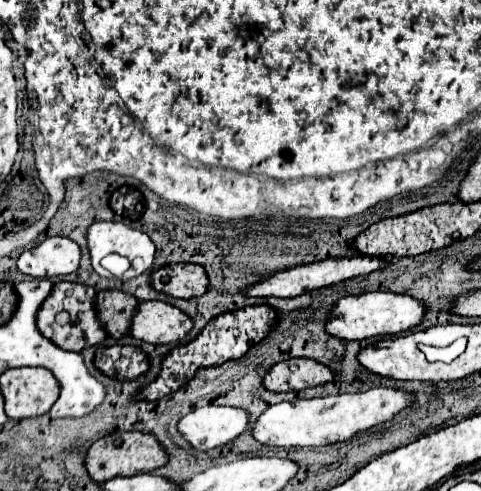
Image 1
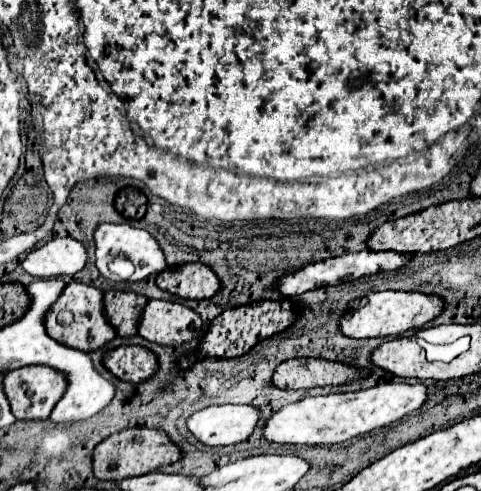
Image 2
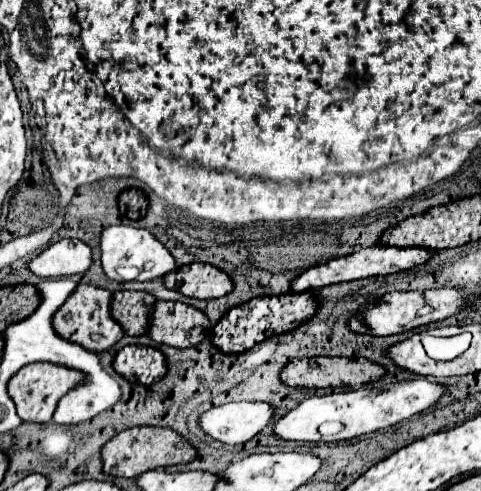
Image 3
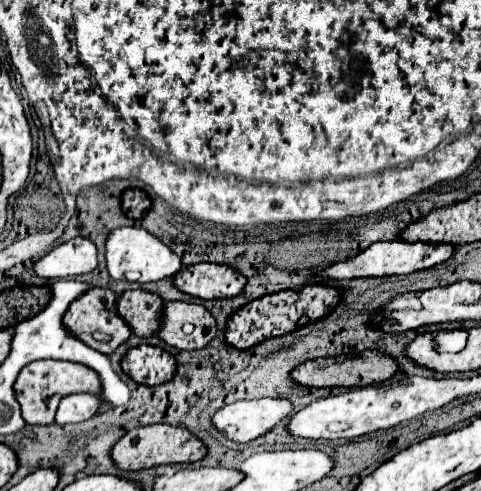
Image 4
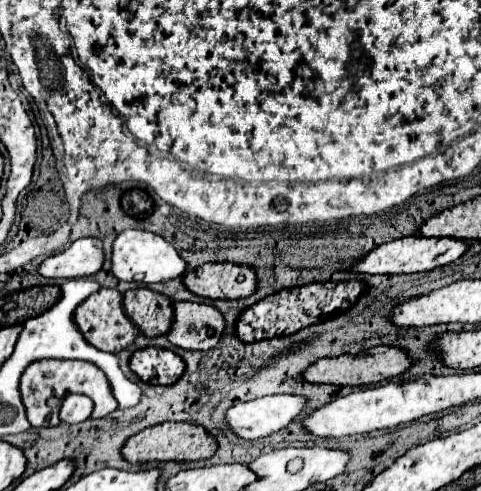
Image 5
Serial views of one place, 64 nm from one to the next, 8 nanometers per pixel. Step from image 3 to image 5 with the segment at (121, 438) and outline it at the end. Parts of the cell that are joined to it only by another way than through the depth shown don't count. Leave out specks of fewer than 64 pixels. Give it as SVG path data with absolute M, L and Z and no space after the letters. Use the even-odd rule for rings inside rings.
M162 422L150 428L144 428L130 436L122 446L122 458L130 464L142 462L192 462L192 460L206 460L216 452L216 440L196 424L188 422Z

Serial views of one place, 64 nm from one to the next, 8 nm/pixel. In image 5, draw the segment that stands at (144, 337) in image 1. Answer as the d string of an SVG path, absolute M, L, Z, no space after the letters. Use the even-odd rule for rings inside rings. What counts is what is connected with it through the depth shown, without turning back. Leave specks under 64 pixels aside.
M172 302L174 322L166 338L184 350L208 350L220 342L224 330L222 314L196 302Z

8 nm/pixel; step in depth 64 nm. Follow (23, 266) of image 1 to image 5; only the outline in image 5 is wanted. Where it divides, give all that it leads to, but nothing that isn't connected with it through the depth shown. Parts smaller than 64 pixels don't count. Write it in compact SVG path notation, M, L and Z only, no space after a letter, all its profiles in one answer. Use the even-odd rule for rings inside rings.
M78 238L62 252L48 256L38 272L46 278L82 278L98 272L102 262L102 242L98 238Z

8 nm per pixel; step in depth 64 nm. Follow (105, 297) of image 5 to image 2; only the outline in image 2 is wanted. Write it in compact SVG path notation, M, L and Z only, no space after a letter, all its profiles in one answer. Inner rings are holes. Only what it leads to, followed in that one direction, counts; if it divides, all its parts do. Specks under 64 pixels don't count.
M68 282L60 294L60 298L48 308L44 326L50 338L58 340L64 346L82 350L82 352L92 352L108 344L112 338L116 338L114 328L104 316L104 304L102 304L102 290L80 284L80 282Z

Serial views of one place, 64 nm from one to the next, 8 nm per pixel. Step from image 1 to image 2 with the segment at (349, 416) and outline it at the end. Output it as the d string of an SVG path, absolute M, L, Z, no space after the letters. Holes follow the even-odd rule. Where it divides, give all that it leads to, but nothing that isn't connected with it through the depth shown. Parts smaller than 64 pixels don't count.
M378 384L368 390L328 394L328 396L308 396L294 404L286 404L276 410L264 424L262 436L276 444L338 444L354 436L366 434L374 428L388 426L402 416L414 412L428 400L426 386L422 384Z

